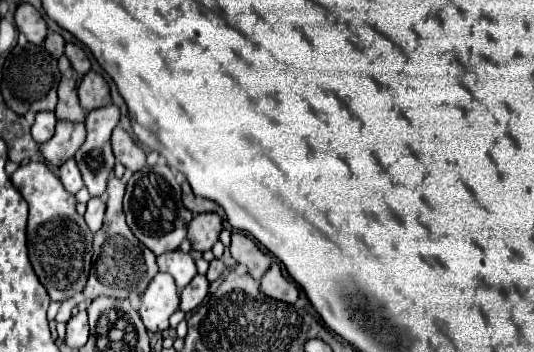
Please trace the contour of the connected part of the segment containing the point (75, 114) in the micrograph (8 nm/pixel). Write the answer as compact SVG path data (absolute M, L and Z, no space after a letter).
M63 55L59 59L59 71L61 71L61 83L59 83L59 103L55 109L55 115L59 121L73 121L79 123L85 119L87 111L79 105L79 97L77 97L77 79L75 79L75 71L69 63L69 59Z

